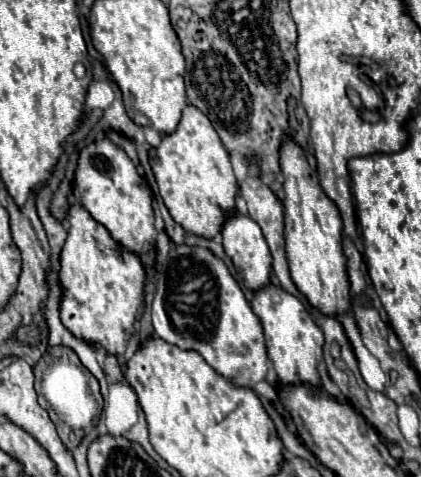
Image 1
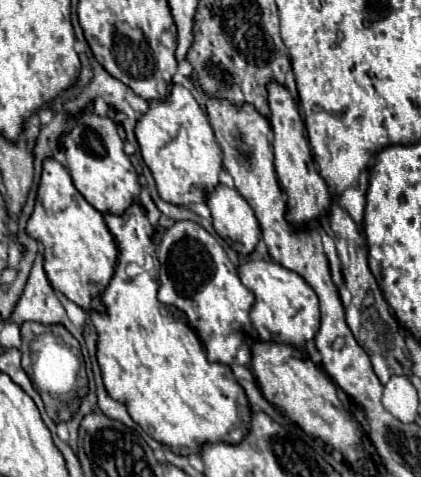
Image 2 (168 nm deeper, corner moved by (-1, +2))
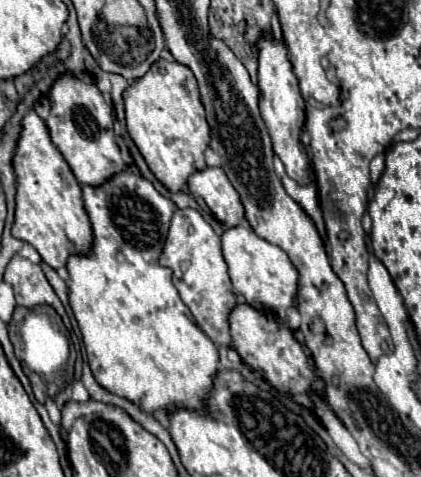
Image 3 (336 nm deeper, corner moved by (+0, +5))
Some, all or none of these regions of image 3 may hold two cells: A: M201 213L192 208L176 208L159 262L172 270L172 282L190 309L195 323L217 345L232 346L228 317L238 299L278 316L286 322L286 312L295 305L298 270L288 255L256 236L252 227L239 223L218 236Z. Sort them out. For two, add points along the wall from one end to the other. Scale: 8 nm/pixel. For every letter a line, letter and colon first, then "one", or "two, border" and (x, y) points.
A: two, border (221, 237), (221, 254), (227, 266), (231, 287), (238, 298)

